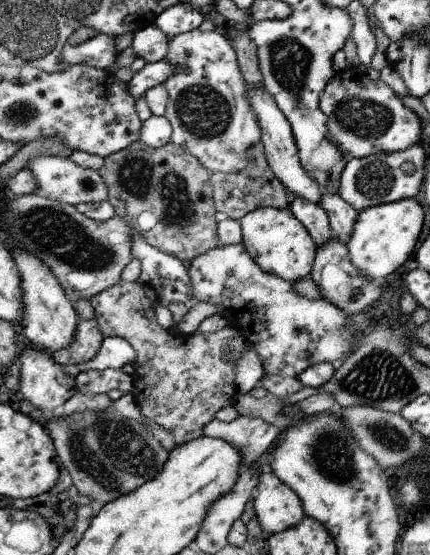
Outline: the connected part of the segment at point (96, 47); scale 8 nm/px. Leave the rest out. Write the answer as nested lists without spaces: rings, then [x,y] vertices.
[[[100,33],[83,44],[71,46],[66,43],[63,47],[63,60],[69,67],[86,64],[97,68],[110,68],[116,63],[119,54],[114,37]]]

